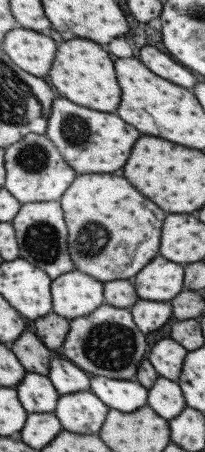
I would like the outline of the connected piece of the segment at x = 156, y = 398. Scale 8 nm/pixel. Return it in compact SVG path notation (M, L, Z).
M158 378L147 392L146 405L160 418L169 421L185 407L185 400L176 382Z

